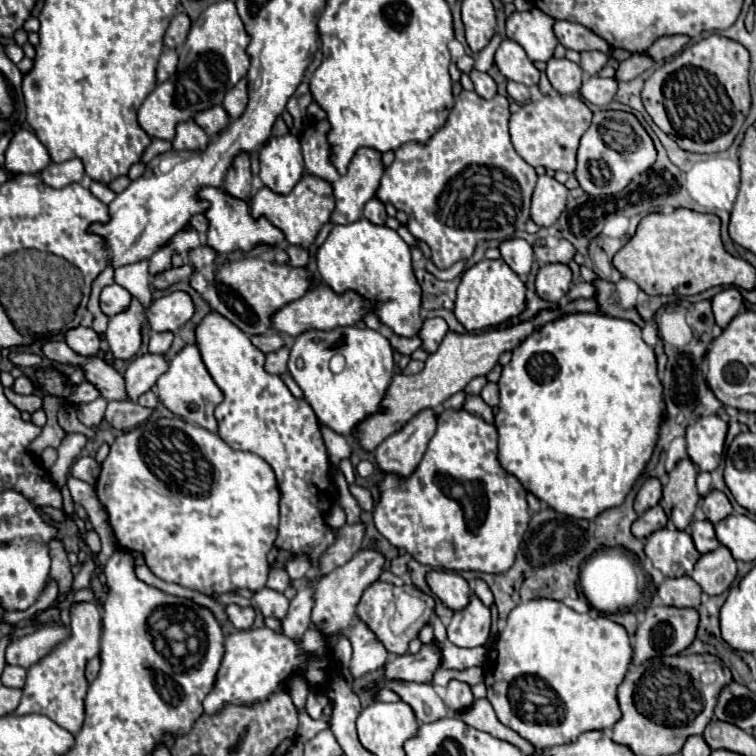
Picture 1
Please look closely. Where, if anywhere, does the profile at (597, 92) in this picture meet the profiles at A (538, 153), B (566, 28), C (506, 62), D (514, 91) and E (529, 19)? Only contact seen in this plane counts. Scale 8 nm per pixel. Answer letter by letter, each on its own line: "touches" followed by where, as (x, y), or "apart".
A: touches (584, 100)
B: apart
C: apart
D: apart
E: apart

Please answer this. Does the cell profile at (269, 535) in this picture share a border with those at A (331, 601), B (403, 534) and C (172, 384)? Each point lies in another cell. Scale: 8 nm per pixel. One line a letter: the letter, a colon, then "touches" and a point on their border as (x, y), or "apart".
A: apart
B: apart
C: touches (196, 424)

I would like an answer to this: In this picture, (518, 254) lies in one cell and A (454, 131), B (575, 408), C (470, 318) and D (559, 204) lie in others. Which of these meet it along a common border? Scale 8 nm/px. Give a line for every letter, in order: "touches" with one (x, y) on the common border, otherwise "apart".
A: touches (505, 240)
B: apart
C: touches (511, 269)
D: apart

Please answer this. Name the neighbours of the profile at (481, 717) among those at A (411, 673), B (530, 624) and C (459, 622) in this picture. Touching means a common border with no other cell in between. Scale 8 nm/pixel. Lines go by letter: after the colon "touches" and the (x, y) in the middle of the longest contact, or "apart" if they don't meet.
A: apart
B: touches (509, 726)
C: apart

